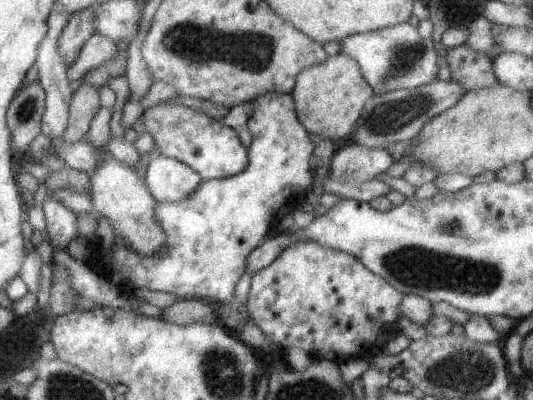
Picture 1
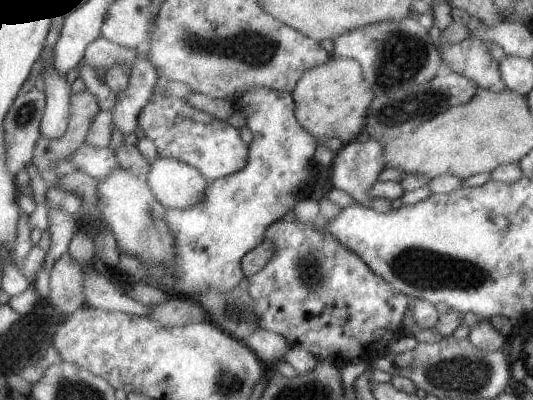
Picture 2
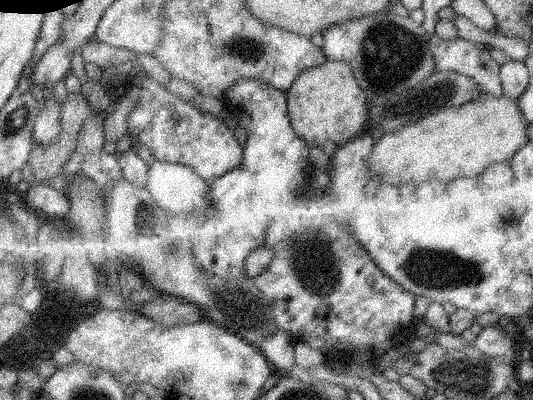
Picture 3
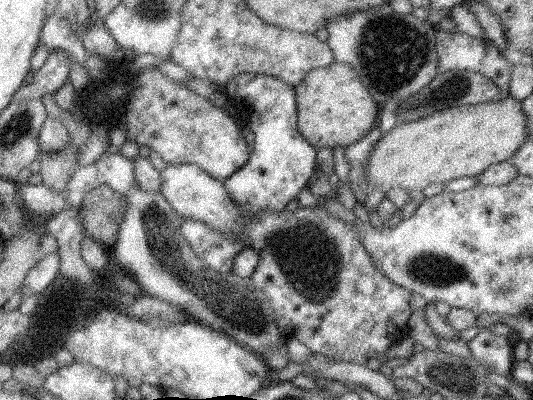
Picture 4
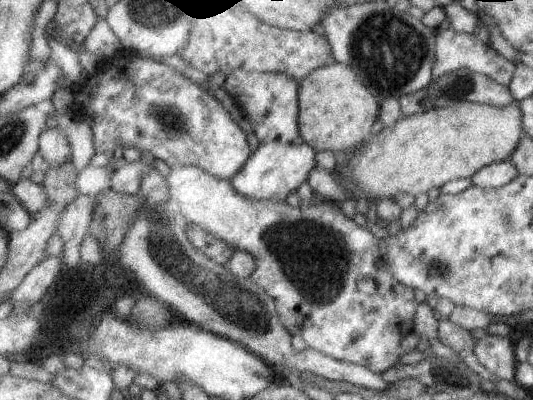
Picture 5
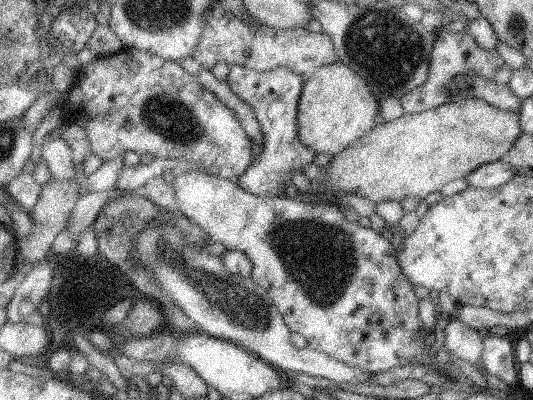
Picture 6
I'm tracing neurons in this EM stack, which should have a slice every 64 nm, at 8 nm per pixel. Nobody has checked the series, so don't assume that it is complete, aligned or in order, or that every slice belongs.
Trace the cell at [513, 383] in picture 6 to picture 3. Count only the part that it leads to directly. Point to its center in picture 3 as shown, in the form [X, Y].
[492, 342]

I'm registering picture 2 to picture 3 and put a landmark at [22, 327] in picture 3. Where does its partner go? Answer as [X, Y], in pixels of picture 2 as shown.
[15, 328]

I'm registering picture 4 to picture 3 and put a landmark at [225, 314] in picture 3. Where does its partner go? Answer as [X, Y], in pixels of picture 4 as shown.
[218, 315]

